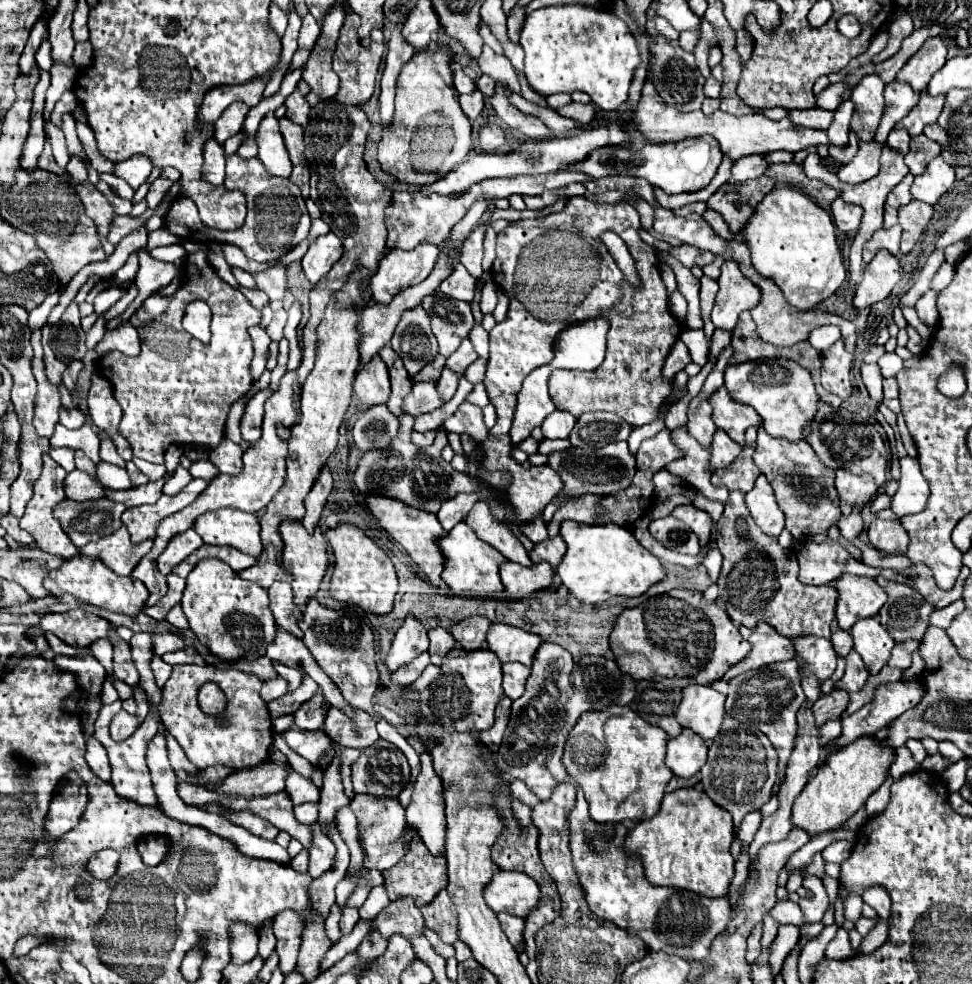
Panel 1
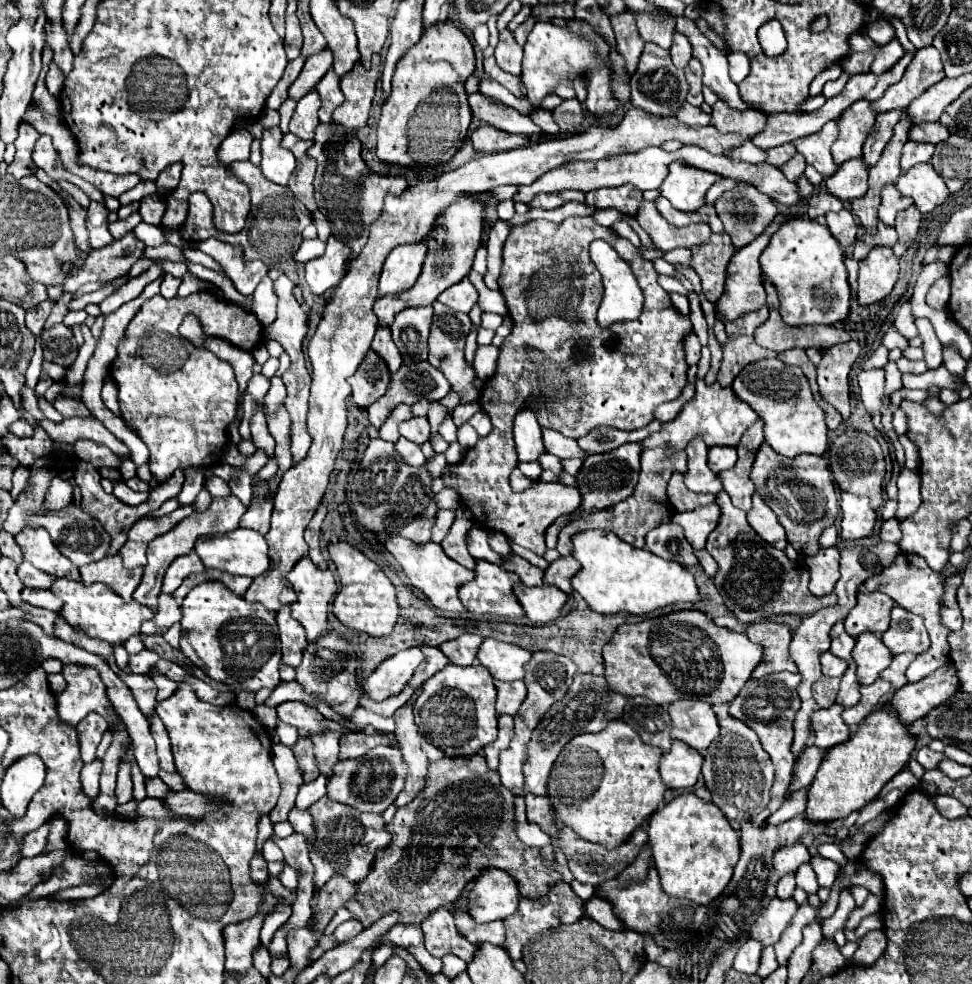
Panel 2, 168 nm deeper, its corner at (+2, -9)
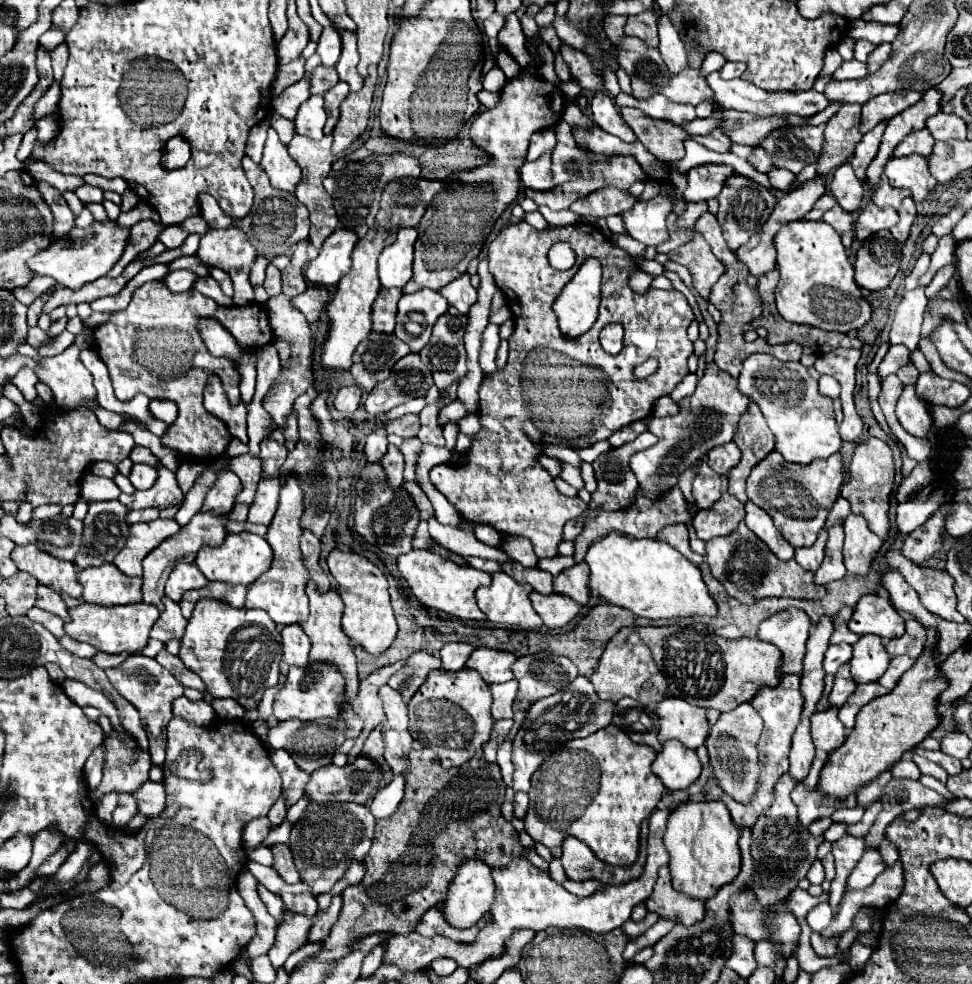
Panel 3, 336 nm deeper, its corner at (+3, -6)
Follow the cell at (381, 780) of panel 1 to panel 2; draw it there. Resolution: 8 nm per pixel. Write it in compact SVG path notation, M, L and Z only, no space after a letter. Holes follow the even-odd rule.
M376 746L360 758L342 760L334 766L334 776L328 780L328 796L360 812L382 814L404 788L406 774L408 764L404 764L404 758L396 746Z

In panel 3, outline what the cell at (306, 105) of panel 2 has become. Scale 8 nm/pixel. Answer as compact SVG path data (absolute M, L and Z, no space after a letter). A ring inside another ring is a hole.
M309 97L297 111L295 129L299 135L311 137L311 139L321 139L323 137L323 125L325 125L323 97Z

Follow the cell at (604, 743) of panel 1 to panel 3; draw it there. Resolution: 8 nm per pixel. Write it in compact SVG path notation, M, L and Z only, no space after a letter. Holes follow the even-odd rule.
M609 725L605 729L599 729L599 733L593 733L585 739L573 739L565 743L555 755L551 755L547 761L539 765L535 775L531 777L531 789L529 789L529 809L523 817L525 831L545 847L551 849L553 857L561 857L563 839L575 837L583 841L597 859L609 865L629 867L635 863L639 853L639 823L649 817L661 795L663 795L663 783L657 775L651 771L651 763L655 759L655 751L647 745L633 743L621 729L615 725Z

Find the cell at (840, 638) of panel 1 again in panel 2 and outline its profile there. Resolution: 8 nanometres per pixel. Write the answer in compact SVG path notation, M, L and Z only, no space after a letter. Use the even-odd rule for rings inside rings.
M836 622L836 626L830 630L830 640L832 640L830 652L832 652L834 656L850 662L850 660L852 660L850 652L852 652L852 648L854 648L854 638L844 632L844 624L842 624L842 622Z

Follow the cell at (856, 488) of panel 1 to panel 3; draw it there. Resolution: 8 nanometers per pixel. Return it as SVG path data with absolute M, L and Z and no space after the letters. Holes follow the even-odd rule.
M849 515L845 519L845 545L843 545L843 559L845 567L851 575L867 577L871 563L881 549L883 541L871 533L867 521L859 515Z

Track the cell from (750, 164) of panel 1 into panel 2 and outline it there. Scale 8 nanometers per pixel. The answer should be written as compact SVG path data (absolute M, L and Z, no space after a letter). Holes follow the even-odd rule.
M720 178L710 190L708 190L708 194L706 194L706 204L708 206L712 206L724 192L728 192L728 190L734 190L738 186L738 182L736 180L732 180L732 178Z

